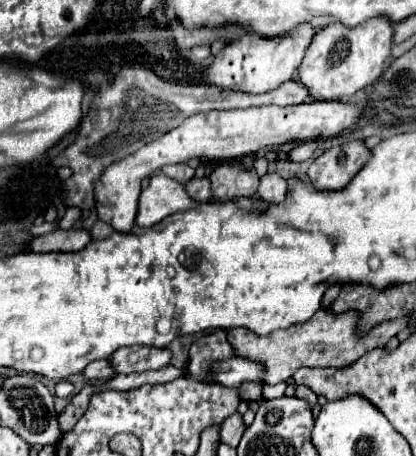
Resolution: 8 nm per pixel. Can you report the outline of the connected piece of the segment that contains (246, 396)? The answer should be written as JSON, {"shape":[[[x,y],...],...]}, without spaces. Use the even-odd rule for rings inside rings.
{"shape":[[[243,383],[239,387],[239,393],[241,393],[241,399],[243,401],[261,401],[263,399],[261,385],[259,383]]]}

